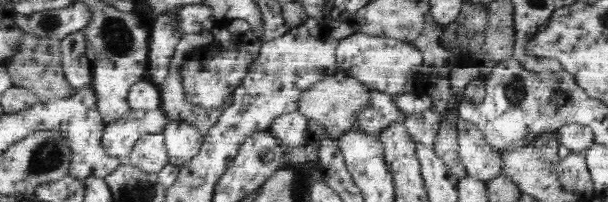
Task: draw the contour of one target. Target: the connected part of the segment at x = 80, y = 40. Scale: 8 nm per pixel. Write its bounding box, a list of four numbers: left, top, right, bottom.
[61,31,92,89]

